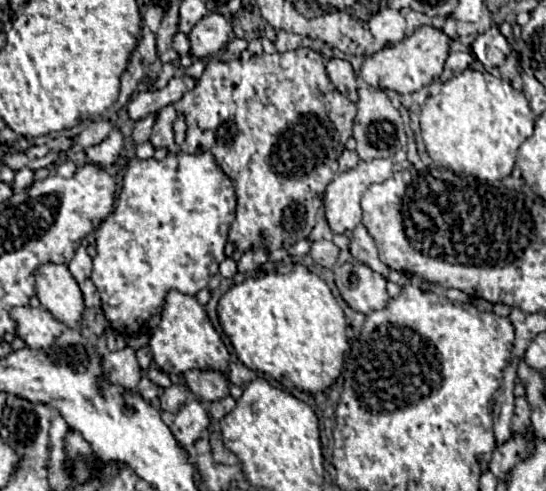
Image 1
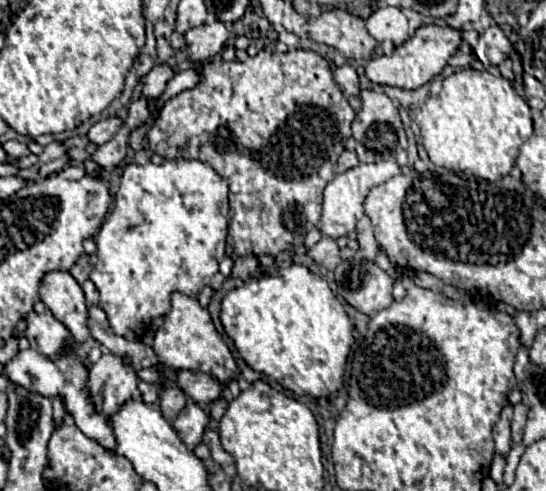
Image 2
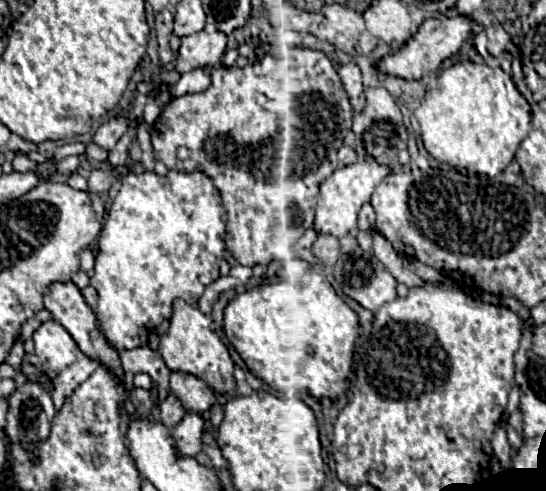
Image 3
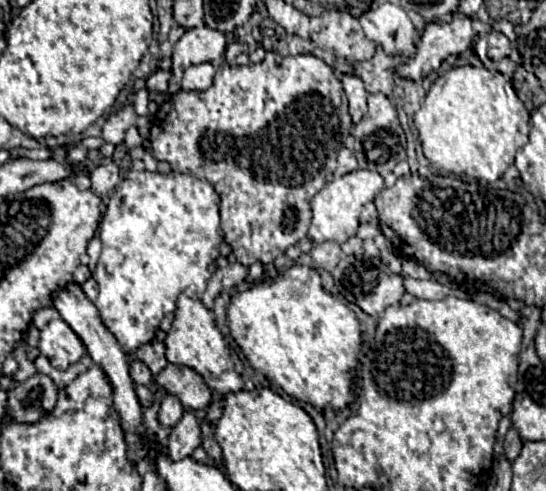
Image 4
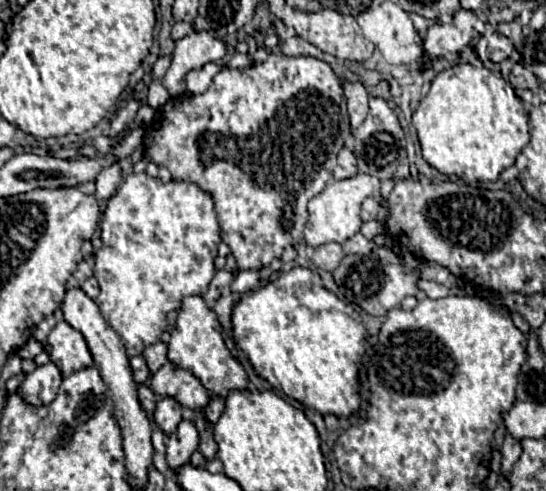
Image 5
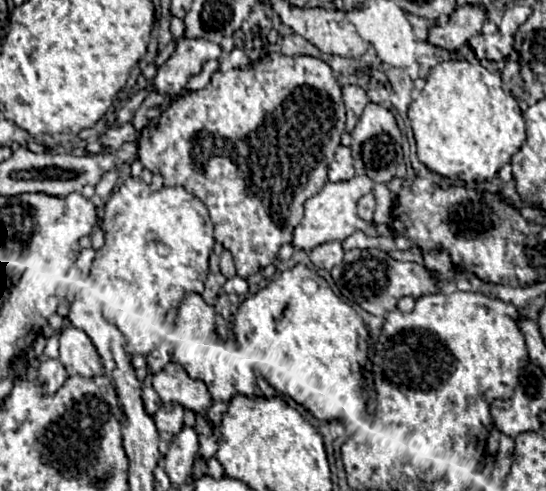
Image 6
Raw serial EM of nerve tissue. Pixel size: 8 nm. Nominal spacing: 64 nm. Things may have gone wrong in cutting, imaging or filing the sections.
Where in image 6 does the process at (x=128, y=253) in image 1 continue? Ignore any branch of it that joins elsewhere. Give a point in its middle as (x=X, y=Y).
(x=157, y=249)

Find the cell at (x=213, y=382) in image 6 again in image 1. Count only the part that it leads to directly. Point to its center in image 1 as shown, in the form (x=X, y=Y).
(x=186, y=340)

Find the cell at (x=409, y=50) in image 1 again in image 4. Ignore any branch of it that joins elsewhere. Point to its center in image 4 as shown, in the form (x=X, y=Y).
(x=440, y=41)

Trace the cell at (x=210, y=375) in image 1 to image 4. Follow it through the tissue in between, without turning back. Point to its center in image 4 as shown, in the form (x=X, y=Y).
(x=181, y=381)

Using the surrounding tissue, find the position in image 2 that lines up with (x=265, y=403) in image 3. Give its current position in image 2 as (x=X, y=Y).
(x=265, y=398)

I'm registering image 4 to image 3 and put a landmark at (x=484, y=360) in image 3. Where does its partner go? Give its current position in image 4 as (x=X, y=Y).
(x=484, y=365)

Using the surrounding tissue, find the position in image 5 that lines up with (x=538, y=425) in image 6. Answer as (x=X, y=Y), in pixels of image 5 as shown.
(x=541, y=427)

